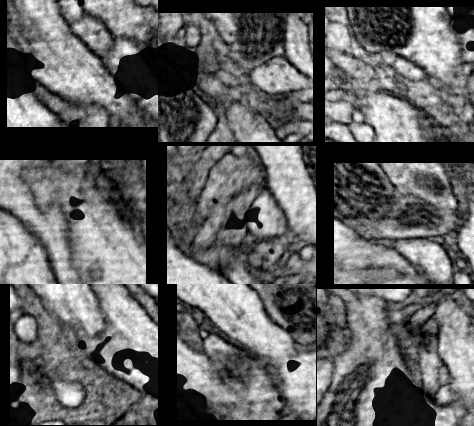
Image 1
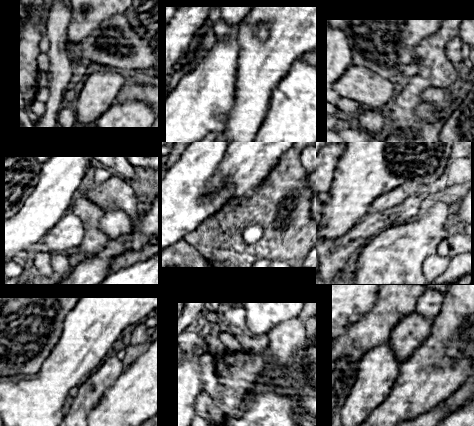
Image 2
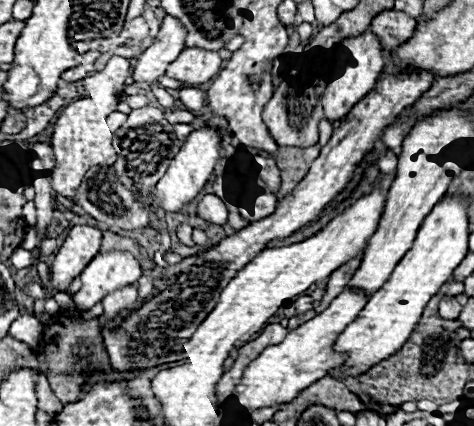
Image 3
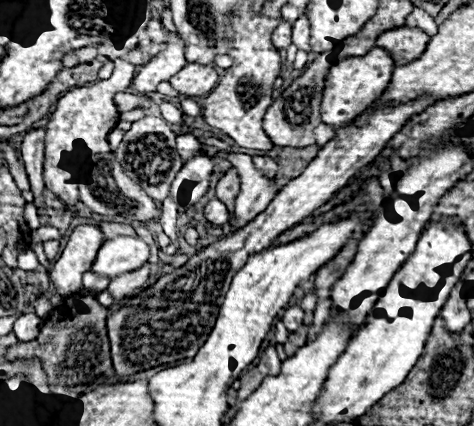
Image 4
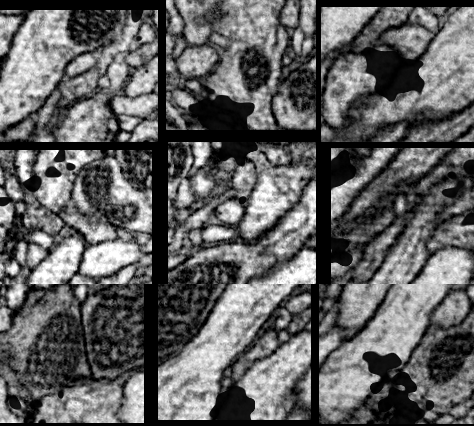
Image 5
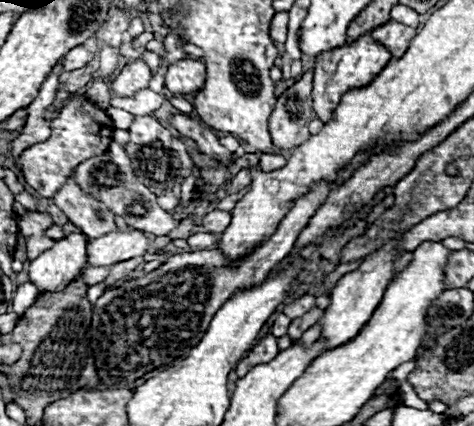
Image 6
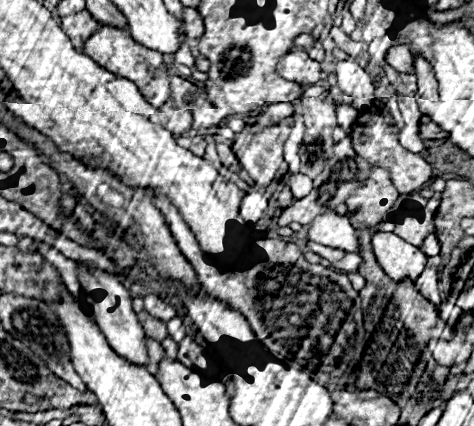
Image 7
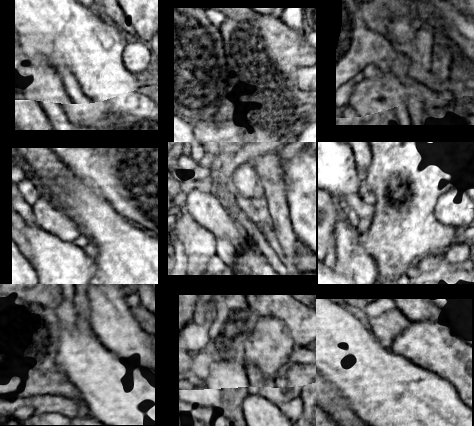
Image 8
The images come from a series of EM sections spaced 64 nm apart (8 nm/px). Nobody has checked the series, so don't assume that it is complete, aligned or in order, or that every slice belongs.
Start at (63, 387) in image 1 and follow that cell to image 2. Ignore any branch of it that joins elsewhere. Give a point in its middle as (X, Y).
(253, 234)

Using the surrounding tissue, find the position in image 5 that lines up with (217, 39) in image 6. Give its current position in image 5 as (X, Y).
(232, 25)

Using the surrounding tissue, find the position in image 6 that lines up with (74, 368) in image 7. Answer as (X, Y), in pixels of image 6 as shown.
(406, 353)

